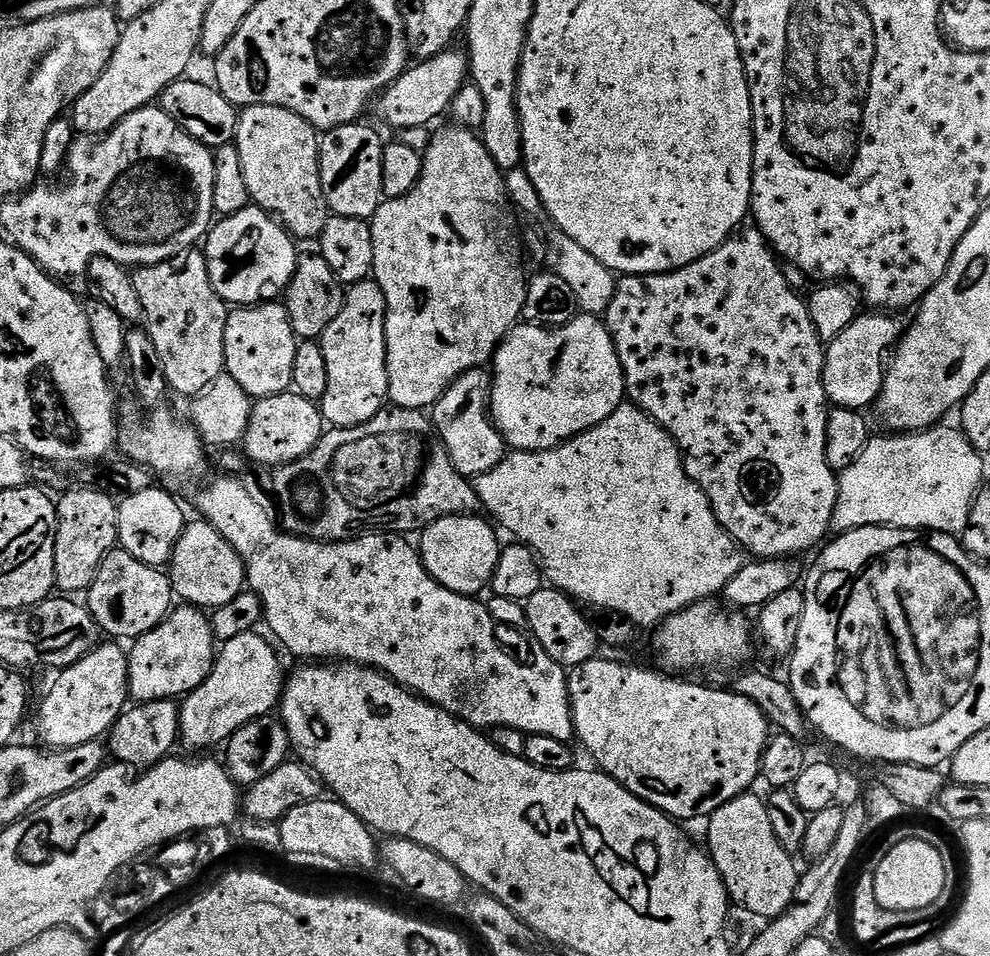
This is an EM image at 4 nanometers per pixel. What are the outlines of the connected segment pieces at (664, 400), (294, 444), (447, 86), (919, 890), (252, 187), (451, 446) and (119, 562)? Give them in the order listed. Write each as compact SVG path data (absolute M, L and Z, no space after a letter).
M748 227L733 235L721 248L716 248L698 262L676 272L663 272L661 276L621 275L606 313L606 323L622 362L627 399L637 404L651 420L662 425L674 438L684 458L686 474L706 494L720 525L749 557L761 560L800 558L803 552L825 543L840 497L837 473L832 471L830 462L826 462L826 422L830 411L830 401L824 389L826 346L818 338L814 322L810 322L810 310L805 297L799 296L792 289L791 282L784 277L780 269L781 261L768 245L768 239L760 233L759 228Z
M295 390L277 396L265 396L253 403L248 429L242 441L243 455L248 455L256 464L289 464L310 454L325 431L326 421L317 401L302 398Z
M442 51L436 56L431 56L429 60L420 60L405 68L402 75L380 93L374 104L374 112L376 108L377 114L393 130L414 126L428 128L431 120L438 119L443 112L445 115L470 76L467 51L452 51Z
M909 838L898 846L888 848L885 856L881 858L880 865L874 868L876 877L874 878L874 894L878 898L878 906L886 910L922 910L931 904L941 903L940 895L944 892L944 887L948 884L948 868L944 865L943 851L940 848L930 846L922 838Z
M250 104L239 117L234 143L242 162L249 201L279 220L297 241L315 241L330 215L322 194L317 129L282 106Z
M487 367L471 368L468 372L463 372L430 409L431 427L435 435L446 446L448 456L457 470L469 478L494 470L494 466L498 466L498 462L502 462L506 455L504 435L496 429L492 420L491 395L491 371Z
M116 546L100 559L94 582L88 585L86 607L101 633L109 632L112 638L125 636L125 641L131 642L137 636L154 630L154 626L162 623L172 611L172 581L167 571L146 566L146 562L138 562L134 554Z

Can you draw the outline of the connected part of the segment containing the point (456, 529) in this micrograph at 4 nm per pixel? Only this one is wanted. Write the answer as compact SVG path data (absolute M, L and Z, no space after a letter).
M480 514L444 516L419 533L420 561L438 583L446 586L446 590L475 597L480 594L476 592L482 591L483 588L485 591L491 585L492 575L498 566L502 541L496 537L495 531L497 532L497 529Z

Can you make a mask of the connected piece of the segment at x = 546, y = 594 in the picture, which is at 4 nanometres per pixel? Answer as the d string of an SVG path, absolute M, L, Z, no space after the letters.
M555 586L540 588L538 594L534 594L534 598L530 598L524 604L524 609L528 615L530 636L540 643L539 651L549 656L554 663L571 670L597 655L598 641L587 615L583 611L580 613L577 601L561 592L559 588Z

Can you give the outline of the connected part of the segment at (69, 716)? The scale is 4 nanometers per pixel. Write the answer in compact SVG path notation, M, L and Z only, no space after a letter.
M104 642L97 643L96 647L92 651L87 652L83 658L78 662L74 662L69 668L63 669L59 673L60 676L52 684L52 689L44 696L44 701L40 704L40 721L36 724L36 732L40 735L39 743L47 746L49 749L55 750L58 748L73 748L74 746L82 746L86 742L91 740L98 740L107 737L111 732L112 727L116 725L116 720L120 717L120 713L125 711L126 705L129 703L130 697L128 695L128 652L125 649L120 649L116 642L108 642L112 644L104 644Z

